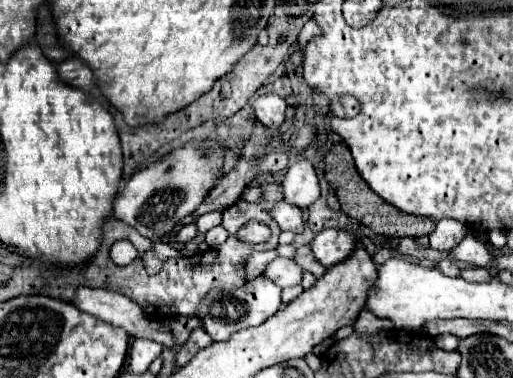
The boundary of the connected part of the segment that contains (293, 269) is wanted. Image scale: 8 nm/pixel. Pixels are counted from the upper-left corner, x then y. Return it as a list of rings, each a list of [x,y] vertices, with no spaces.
[[[276,257],[264,271],[266,277],[270,277],[276,285],[280,287],[292,287],[298,285],[302,281],[304,269],[294,261],[294,259],[284,259],[284,257]]]

